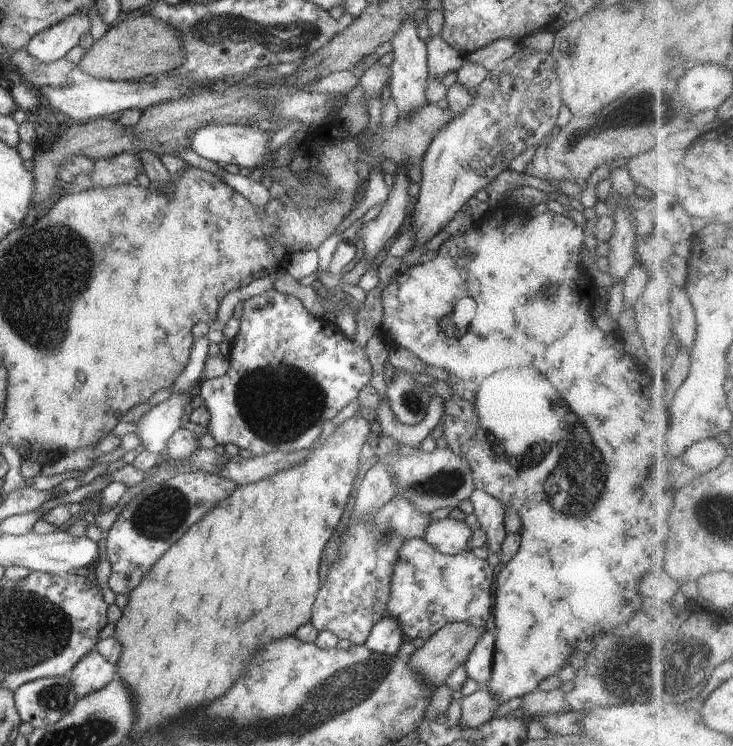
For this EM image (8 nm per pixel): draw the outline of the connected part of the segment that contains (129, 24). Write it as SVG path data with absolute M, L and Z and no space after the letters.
M138 14L130 20L118 20L95 42L78 65L78 75L111 81L142 81L144 76L159 78L185 63L185 40L181 32L158 17Z

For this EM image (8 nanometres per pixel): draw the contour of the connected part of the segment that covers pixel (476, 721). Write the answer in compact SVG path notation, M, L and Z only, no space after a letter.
M486 686L462 697L457 703L461 710L461 725L472 728L489 721L499 706L495 694Z

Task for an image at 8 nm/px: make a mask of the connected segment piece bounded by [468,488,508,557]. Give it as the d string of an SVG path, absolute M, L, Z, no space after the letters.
M474 489L469 496L474 514L486 532L488 550L501 554L501 544L508 534L505 529L505 504L489 492L482 489Z

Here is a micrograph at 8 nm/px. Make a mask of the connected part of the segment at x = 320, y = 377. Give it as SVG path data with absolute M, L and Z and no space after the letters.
M270 289L259 296L255 296L242 304L243 314L240 320L240 330L238 335L231 340L229 352L229 371L220 378L202 380L198 384L199 395L201 396L206 408L210 411L211 419L207 424L209 434L214 437L218 444L236 444L240 449L250 450L253 456L267 455L280 451L283 453L291 453L302 449L310 449L316 445L317 439L323 431L323 427L329 424L329 421L336 417L338 412L348 406L350 402L357 400L360 391L369 384L372 378L372 366L368 361L365 348L356 341L348 340L343 336L342 331L336 326L334 319L316 318L310 314L306 307L292 295L278 292L276 289Z

